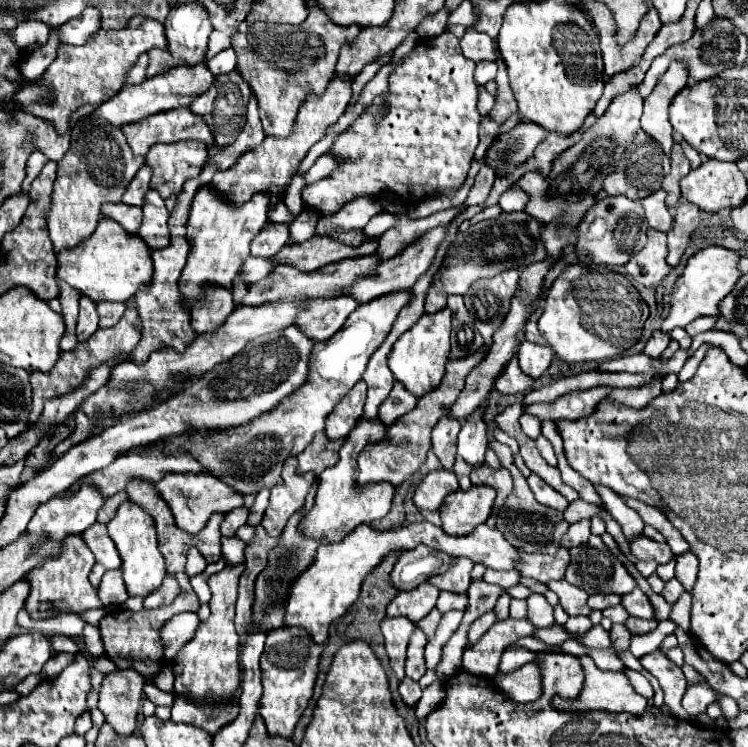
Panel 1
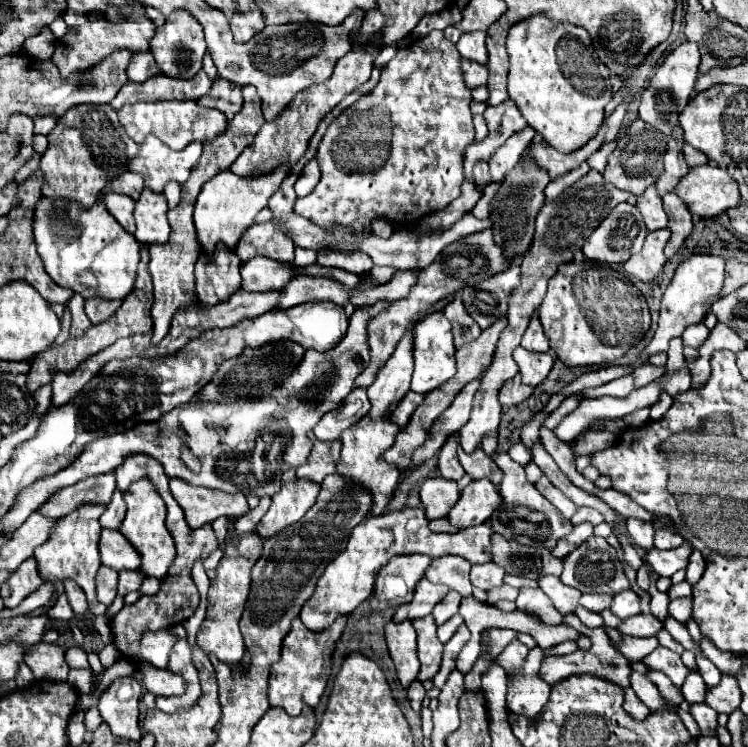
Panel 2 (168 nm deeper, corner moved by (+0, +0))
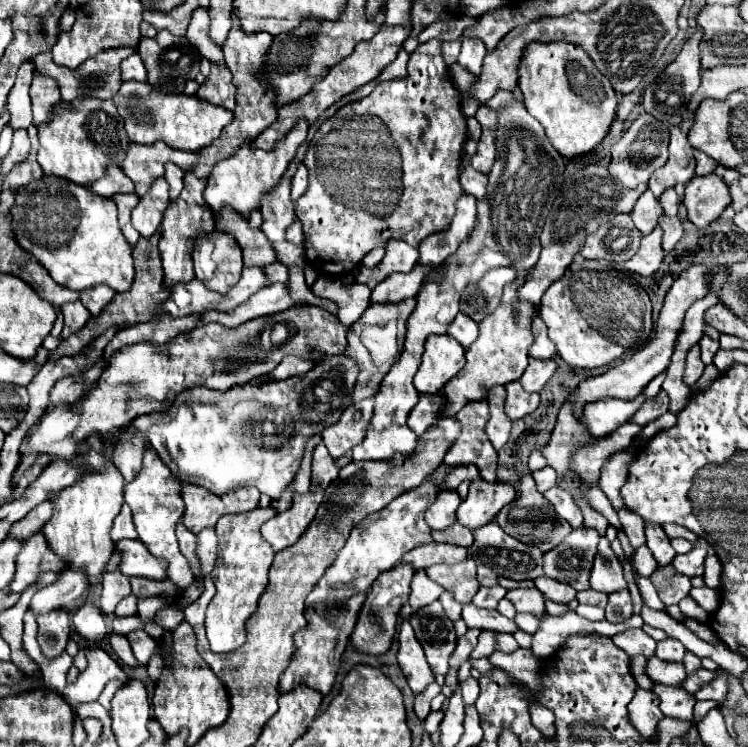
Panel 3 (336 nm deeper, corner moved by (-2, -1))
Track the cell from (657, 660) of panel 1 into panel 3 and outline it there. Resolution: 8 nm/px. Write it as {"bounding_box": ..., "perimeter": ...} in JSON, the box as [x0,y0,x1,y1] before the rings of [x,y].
{"bounding_box":[655,638,685,662],"perimeter":[[[665,638],[665,640],[657,642],[655,656],[665,660],[665,662],[683,662],[685,646],[679,640],[675,640],[675,638]]]}

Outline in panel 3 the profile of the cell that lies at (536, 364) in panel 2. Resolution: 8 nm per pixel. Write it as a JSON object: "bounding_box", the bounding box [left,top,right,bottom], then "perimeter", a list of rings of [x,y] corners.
{"bounding_box":[519,358,555,392],"perimeter":[[[529,358],[529,366],[525,368],[519,382],[527,392],[541,392],[541,388],[547,384],[547,380],[553,376],[553,372],[555,372],[555,360]]]}

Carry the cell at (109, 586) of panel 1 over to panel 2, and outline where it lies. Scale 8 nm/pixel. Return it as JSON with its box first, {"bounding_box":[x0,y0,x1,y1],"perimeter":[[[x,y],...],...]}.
{"bounding_box":[119,571,145,595],"perimeter":[[[121,571],[119,573],[119,595],[127,595],[131,591],[137,591],[145,579],[145,573],[137,571]]]}

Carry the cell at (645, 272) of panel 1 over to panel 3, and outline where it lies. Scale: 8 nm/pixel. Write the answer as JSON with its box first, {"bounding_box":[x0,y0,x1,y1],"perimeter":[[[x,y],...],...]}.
{"bounding_box":[625,226,665,276],"perimeter":[[[659,226],[651,234],[643,236],[637,254],[625,264],[627,270],[639,276],[651,276],[653,272],[657,272],[665,258],[665,252],[661,248],[661,238],[663,238],[663,230]]]}

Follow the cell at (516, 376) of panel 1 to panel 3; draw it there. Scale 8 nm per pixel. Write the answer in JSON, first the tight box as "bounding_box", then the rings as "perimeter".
{"bounding_box":[505,380,539,420],"perimeter":[[[515,380],[515,382],[509,382],[509,384],[505,386],[505,390],[507,390],[505,414],[507,414],[511,420],[523,418],[523,416],[531,414],[531,412],[539,406],[539,394],[529,394],[529,392],[525,392],[517,380]]]}

